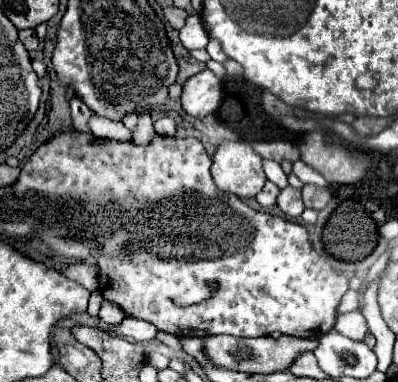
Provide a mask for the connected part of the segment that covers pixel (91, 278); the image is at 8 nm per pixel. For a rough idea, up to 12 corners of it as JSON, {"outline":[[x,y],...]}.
{"outline":[[76,263],[62,269],[88,291],[98,287],[98,267]]}

